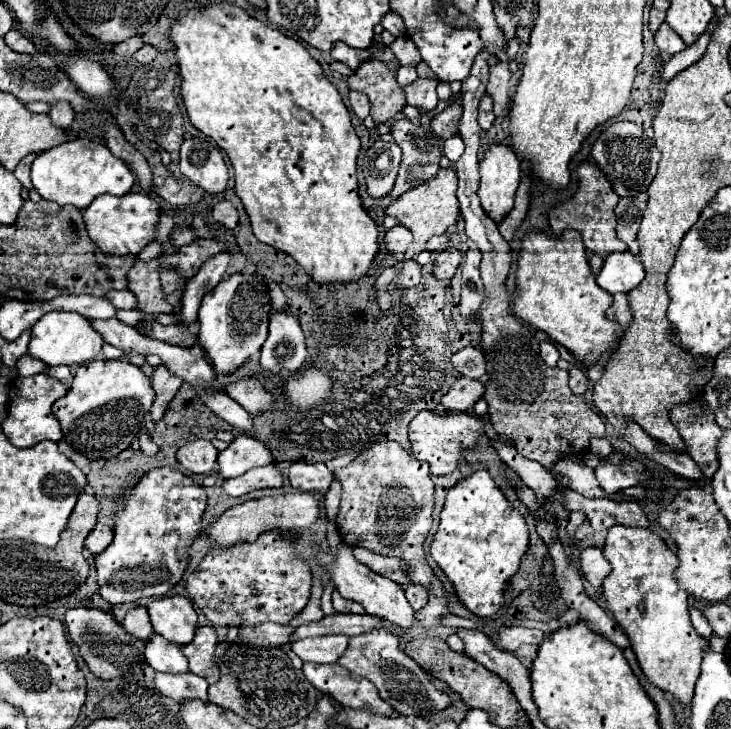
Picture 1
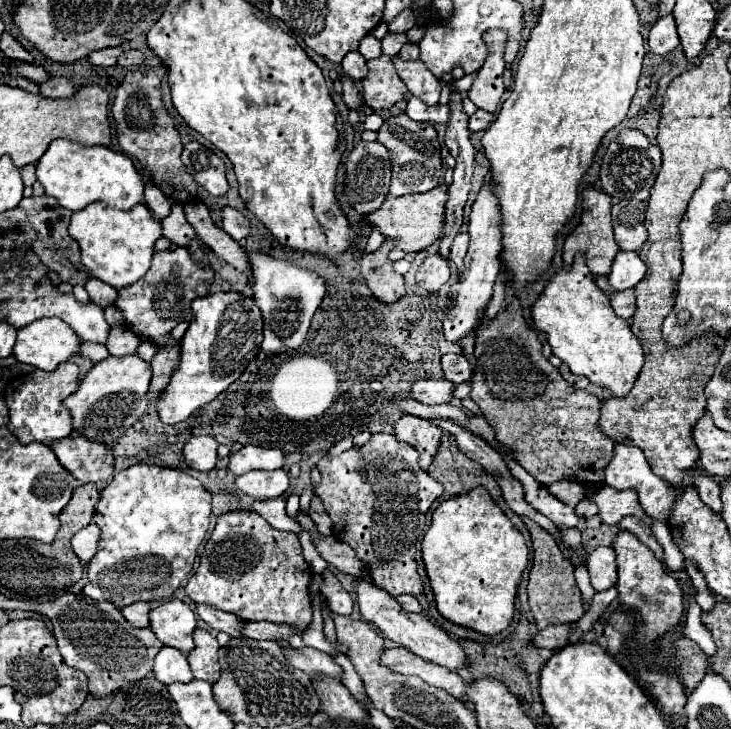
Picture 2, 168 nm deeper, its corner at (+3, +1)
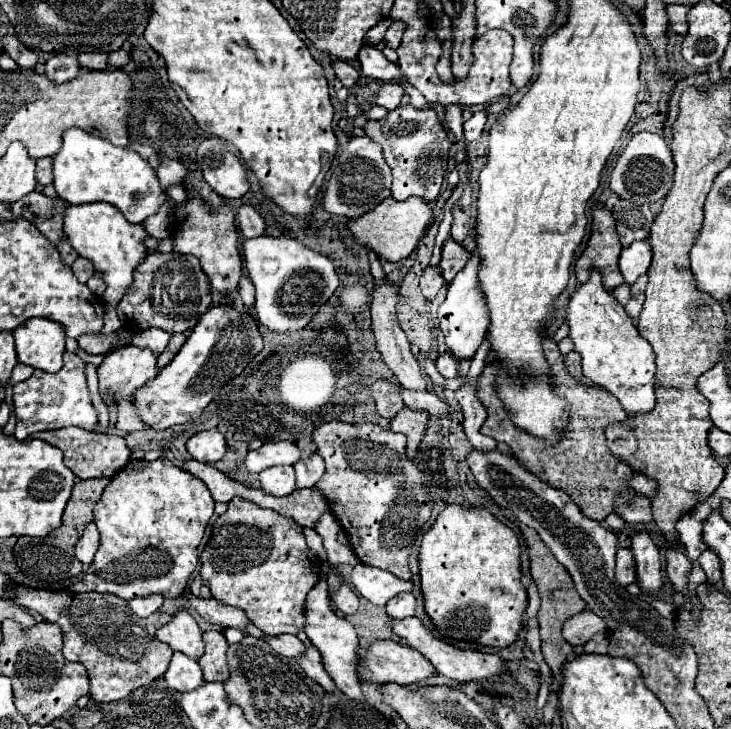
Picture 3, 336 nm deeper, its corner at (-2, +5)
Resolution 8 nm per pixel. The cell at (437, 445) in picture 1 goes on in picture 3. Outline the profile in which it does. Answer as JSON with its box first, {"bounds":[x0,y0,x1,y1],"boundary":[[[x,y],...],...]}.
{"bounds":[390,408,428,458],"boundary":[[[402,408],[390,422],[390,428],[394,432],[402,432],[408,438],[406,444],[406,454],[408,458],[416,458],[418,454],[418,444],[422,442],[422,438],[426,436],[426,428],[428,428],[428,414],[422,414],[418,410],[410,410],[410,408]]]}

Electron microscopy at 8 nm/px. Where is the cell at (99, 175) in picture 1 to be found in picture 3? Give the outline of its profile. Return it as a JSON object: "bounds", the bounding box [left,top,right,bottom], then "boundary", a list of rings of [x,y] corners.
{"bounds":[52,128,164,224],"boundary":[[[82,128],[66,130],[62,140],[64,142],[62,142],[60,152],[52,156],[52,166],[54,166],[54,188],[56,188],[58,196],[62,196],[66,202],[78,206],[78,204],[90,204],[90,202],[104,200],[104,202],[114,204],[126,216],[126,220],[134,222],[134,224],[144,222],[164,202],[164,190],[162,190],[154,170],[138,152],[134,152],[130,148],[118,148],[118,146],[106,142],[104,138],[94,136]]]}

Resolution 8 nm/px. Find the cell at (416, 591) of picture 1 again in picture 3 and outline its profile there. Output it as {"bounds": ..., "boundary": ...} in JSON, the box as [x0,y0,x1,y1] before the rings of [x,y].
{"bounds":[386,594,416,620],"boundary":[[[398,594],[398,596],[394,596],[386,604],[388,616],[398,618],[398,620],[414,616],[414,610],[416,610],[416,598],[414,598],[414,594]]]}

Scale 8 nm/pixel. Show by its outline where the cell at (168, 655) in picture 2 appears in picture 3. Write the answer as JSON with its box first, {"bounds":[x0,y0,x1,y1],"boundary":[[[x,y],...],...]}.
{"bounds":[164,652,204,692],"boundary":[[[180,652],[172,654],[170,666],[168,666],[164,678],[166,678],[168,686],[178,692],[194,690],[204,680],[198,662],[194,658],[188,658],[186,654],[180,654]]]}

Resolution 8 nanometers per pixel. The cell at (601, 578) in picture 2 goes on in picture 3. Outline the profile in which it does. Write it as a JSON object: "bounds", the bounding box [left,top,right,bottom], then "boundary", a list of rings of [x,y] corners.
{"bounds":[616,548,636,586],"boundary":[[[618,548],[616,554],[616,582],[620,586],[628,586],[636,580],[636,570],[634,570],[634,558],[628,548]]]}

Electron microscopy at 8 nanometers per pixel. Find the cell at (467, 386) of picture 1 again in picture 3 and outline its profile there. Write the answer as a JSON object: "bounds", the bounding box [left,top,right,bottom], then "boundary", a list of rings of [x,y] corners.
{"bounds":[370,278,428,392],"boundary":[[[384,278],[382,282],[376,282],[374,286],[374,294],[372,294],[372,304],[370,304],[370,312],[372,312],[372,330],[376,334],[376,348],[378,352],[382,354],[382,360],[390,366],[390,370],[394,372],[398,384],[406,390],[418,390],[418,392],[426,392],[428,390],[428,378],[422,376],[422,370],[420,370],[420,364],[418,360],[412,356],[410,352],[410,342],[406,340],[404,332],[400,330],[398,326],[398,320],[396,320],[396,304],[400,300],[400,292],[398,292],[398,286]]]}

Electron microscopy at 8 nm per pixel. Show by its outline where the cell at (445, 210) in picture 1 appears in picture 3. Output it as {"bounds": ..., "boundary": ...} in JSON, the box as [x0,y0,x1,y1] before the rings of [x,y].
{"bounds":[348,196,432,262],"boundary":[[[390,196],[384,202],[380,202],[374,210],[364,214],[362,218],[350,220],[348,228],[352,230],[352,234],[356,236],[358,242],[362,242],[364,246],[372,248],[382,260],[398,262],[398,260],[402,260],[402,258],[412,254],[412,250],[416,248],[416,244],[424,236],[430,218],[432,218],[432,204],[426,202],[424,198],[410,196],[408,200],[398,202],[398,200],[394,200]]]}

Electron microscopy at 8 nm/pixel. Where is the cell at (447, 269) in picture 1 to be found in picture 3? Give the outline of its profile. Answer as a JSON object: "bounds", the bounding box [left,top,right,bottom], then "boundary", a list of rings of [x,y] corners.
{"bounds":[420,266,446,300],"boundary":[[[428,266],[420,276],[420,290],[426,296],[426,300],[434,300],[434,296],[440,292],[440,288],[446,284],[440,266]]]}

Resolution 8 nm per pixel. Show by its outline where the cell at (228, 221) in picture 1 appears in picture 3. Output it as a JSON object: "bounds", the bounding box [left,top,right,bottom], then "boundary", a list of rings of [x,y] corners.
{"bounds":[236,204,264,238],"boundary":[[[242,204],[236,212],[236,220],[238,220],[238,230],[244,238],[258,238],[264,232],[264,218],[250,206],[250,204]]]}

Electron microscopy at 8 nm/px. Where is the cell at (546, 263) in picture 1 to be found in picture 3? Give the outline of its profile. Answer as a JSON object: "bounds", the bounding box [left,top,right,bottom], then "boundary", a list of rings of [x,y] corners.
{"bounds":[566,270,654,414],"boundary":[[[590,270],[590,280],[578,284],[566,304],[568,338],[574,342],[574,352],[582,356],[582,374],[590,384],[612,392],[628,414],[648,412],[654,408],[654,352],[644,340],[622,304],[602,284],[598,270]]]}

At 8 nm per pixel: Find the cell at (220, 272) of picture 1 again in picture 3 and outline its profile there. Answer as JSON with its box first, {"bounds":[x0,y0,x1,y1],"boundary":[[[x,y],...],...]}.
{"bounds":[132,328,172,354],"boundary":[[[148,328],[148,330],[136,332],[132,336],[132,344],[142,346],[142,348],[150,348],[154,354],[160,354],[166,348],[170,338],[172,338],[172,334],[168,334],[162,328]]]}

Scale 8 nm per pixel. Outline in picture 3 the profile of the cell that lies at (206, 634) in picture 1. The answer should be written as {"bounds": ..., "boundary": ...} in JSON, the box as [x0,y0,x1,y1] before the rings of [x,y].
{"bounds":[198,630,230,682],"boundary":[[[208,630],[204,632],[204,644],[206,644],[206,652],[198,658],[198,664],[204,672],[204,680],[224,682],[230,676],[226,666],[228,642],[224,634],[220,630]]]}

